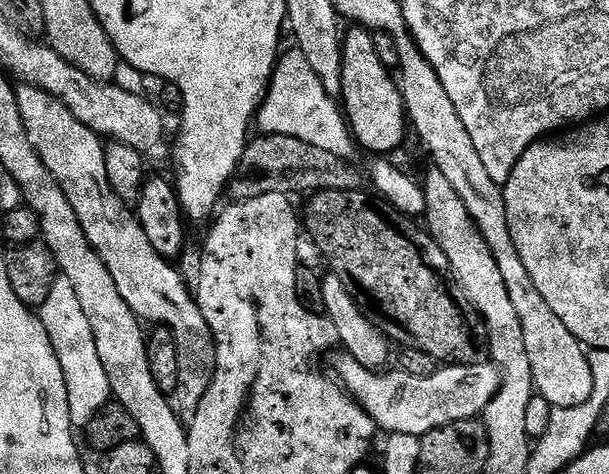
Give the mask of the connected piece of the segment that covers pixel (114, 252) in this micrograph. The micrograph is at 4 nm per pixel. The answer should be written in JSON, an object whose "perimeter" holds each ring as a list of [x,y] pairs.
{"perimeter":[[[17,85],[16,99],[30,142],[38,156],[42,156],[42,164],[46,164],[54,180],[58,180],[62,192],[66,192],[66,200],[70,200],[70,208],[74,208],[82,232],[86,232],[86,240],[90,240],[94,252],[102,256],[102,264],[110,268],[110,276],[114,276],[114,285],[122,300],[126,300],[137,318],[145,323],[170,328],[174,344],[178,344],[178,388],[174,398],[181,417],[191,421],[216,374],[216,341],[189,283],[188,286],[184,283],[183,276],[169,259],[154,252],[135,213],[116,195],[114,188],[110,188],[110,180],[106,180],[105,143],[100,135],[86,128],[62,100],[42,88]]]}

